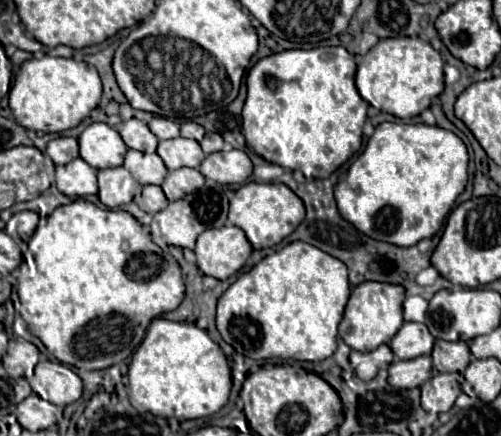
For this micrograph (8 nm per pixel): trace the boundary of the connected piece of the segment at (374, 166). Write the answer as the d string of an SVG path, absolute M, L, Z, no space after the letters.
M380 123L366 149L350 165L334 197L338 211L364 235L398 247L432 237L468 181L468 151L460 137L438 125Z

